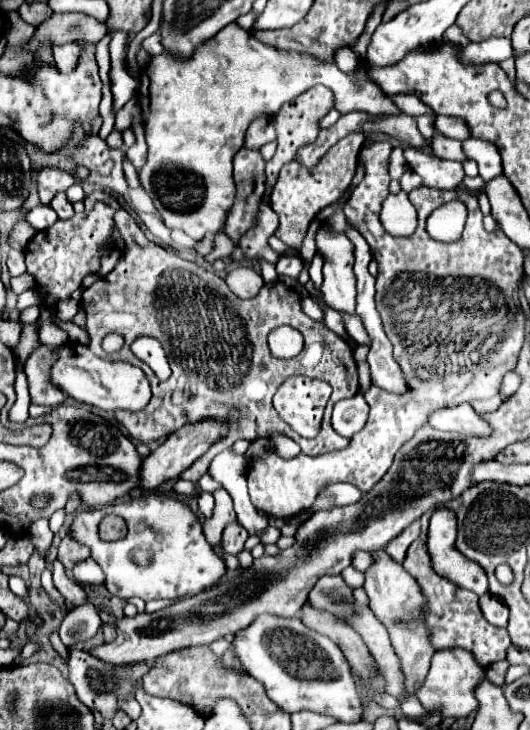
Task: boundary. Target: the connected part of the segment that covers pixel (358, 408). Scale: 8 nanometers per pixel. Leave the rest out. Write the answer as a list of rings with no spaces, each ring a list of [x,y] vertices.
[[[360,393],[350,399],[342,399],[334,405],[332,411],[332,427],[342,437],[350,439],[354,433],[362,431],[368,419],[368,403]]]

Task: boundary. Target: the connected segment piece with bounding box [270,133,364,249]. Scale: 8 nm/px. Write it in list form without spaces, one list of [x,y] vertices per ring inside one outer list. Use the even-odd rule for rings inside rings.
[[[352,133],[344,139],[340,139],[336,145],[328,149],[328,153],[320,159],[320,163],[314,169],[306,169],[304,165],[290,161],[282,167],[280,177],[272,189],[272,209],[280,217],[280,227],[276,231],[276,237],[282,239],[286,245],[300,249],[302,239],[306,237],[306,231],[312,223],[312,219],[328,205],[336,203],[342,193],[350,187],[352,177],[356,173],[358,165],[358,153],[362,149],[364,137],[362,133]]]

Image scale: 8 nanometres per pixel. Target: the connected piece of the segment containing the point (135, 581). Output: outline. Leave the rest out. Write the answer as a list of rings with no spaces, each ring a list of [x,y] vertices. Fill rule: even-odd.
[[[154,491],[128,503],[78,511],[68,535],[90,547],[92,559],[106,573],[108,591],[120,599],[140,597],[144,601],[152,601],[192,597],[214,587],[226,575],[226,565],[206,541],[198,515],[186,501],[180,501],[170,493]],[[108,513],[124,517],[128,527],[124,539],[106,543],[98,537],[98,525]]]

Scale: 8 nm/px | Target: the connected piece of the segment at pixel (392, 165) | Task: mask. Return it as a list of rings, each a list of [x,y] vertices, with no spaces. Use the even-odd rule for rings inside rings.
[[[394,147],[392,155],[390,155],[390,163],[388,163],[388,173],[392,179],[400,179],[402,173],[406,171],[406,159],[402,155],[402,147]]]

